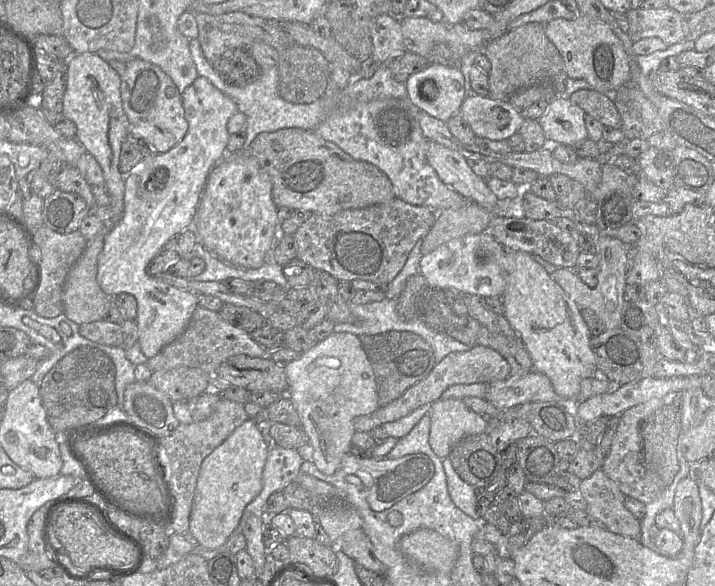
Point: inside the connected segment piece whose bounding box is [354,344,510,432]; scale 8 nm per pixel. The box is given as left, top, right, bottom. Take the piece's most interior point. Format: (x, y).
(480, 364)

